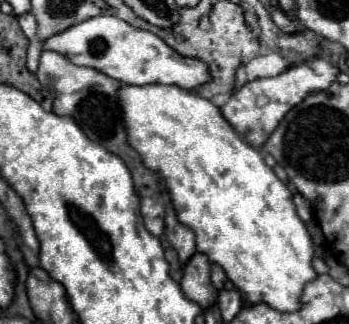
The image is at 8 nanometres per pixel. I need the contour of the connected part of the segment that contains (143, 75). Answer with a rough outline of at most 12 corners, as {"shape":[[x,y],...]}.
{"shape":[[94,16],[44,40],[122,84],[212,80],[150,30]]}

